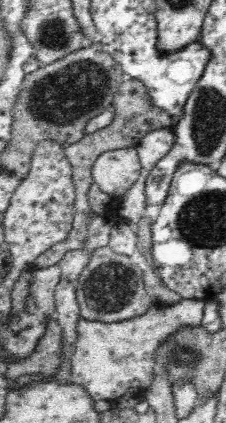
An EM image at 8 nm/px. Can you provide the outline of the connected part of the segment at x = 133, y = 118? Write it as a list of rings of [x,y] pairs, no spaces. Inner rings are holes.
[[[130,80],[120,82],[118,92],[114,95],[113,106],[115,116],[112,124],[93,133],[85,133],[78,142],[70,143],[63,147],[63,153],[67,158],[67,164],[71,166],[72,181],[74,182],[74,218],[71,229],[68,231],[66,240],[54,244],[45,254],[35,258],[34,266],[41,269],[50,265],[58,264],[66,252],[80,249],[88,237],[88,225],[92,220],[93,211],[88,201],[89,189],[93,186],[90,167],[95,158],[102,151],[121,149],[122,147],[135,147],[137,142],[147,133],[158,129],[168,129],[172,126],[171,118],[163,110],[151,103],[147,88],[143,82]]]

